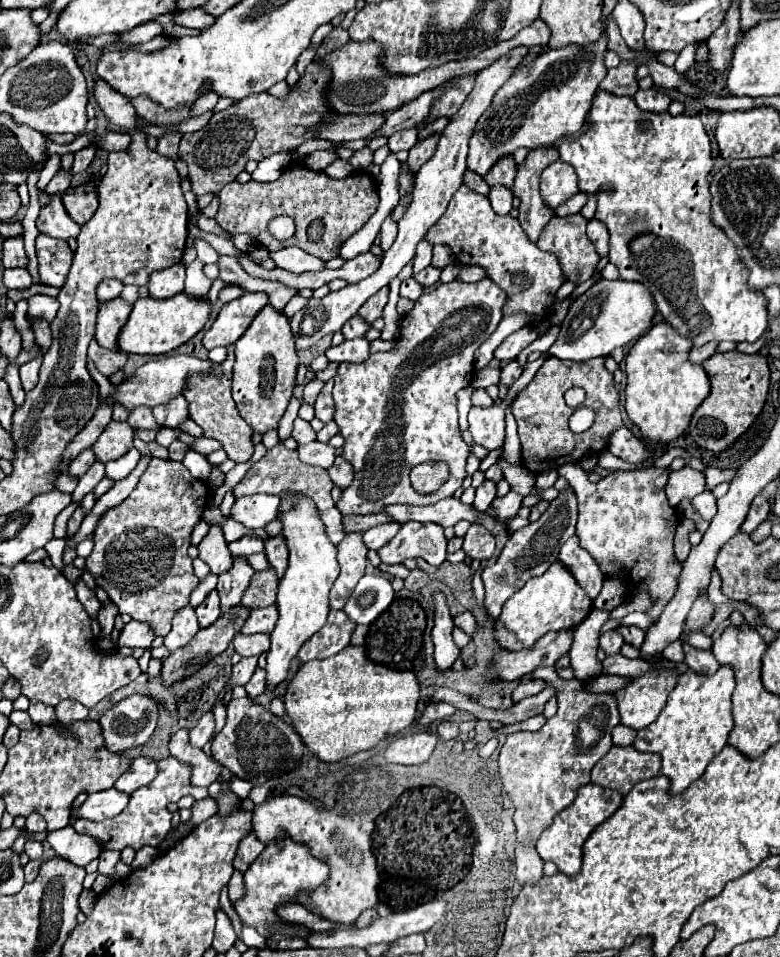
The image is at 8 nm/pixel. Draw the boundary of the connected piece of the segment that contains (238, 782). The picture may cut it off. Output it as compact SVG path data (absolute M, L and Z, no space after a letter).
M232 777L232 781L230 781L230 787L232 787L232 791L240 797L240 799L246 799L248 795L250 795L250 791L252 791L252 783L246 783L246 781L242 781L242 779L238 779L238 777Z

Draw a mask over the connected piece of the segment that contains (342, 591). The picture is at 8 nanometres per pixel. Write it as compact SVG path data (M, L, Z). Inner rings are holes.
M346 533L346 539L338 545L340 575L330 591L330 609L342 609L346 605L346 599L352 595L356 583L364 575L366 551L362 533Z

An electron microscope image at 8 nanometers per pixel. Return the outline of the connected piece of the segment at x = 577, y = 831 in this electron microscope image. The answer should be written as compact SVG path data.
M596 783L582 785L576 793L576 799L572 805L562 809L554 819L552 825L546 827L536 843L536 849L544 861L552 861L558 865L558 871L564 875L576 875L582 865L582 845L588 839L588 835L602 823L606 821L620 805L622 805L622 795L614 789L604 789Z

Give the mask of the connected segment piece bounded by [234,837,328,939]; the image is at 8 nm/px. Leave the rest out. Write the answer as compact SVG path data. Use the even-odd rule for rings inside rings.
M286 837L286 843L284 843L282 849L278 845L274 845L274 843L270 843L270 845L264 847L262 855L246 871L246 875L244 875L246 895L238 903L234 903L234 909L240 915L242 923L258 929L266 939L296 937L296 931L292 927L284 927L282 931L272 933L272 931L266 929L266 923L274 923L274 921L280 919L276 915L276 905L292 903L292 899L294 899L294 895L298 891L314 889L314 887L322 885L322 873L324 873L324 881L326 881L328 879L326 863L318 863L318 859L314 859L304 845L300 845L300 843L296 843L296 841L288 839L288 837Z

